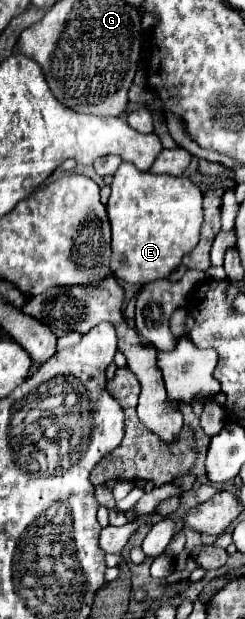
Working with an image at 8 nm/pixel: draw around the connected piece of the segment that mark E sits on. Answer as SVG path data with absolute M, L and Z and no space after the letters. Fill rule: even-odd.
M122 162L114 174L106 210L112 226L110 270L128 284L168 278L184 254L196 248L204 220L202 192L188 176L156 176L140 172L130 162Z

